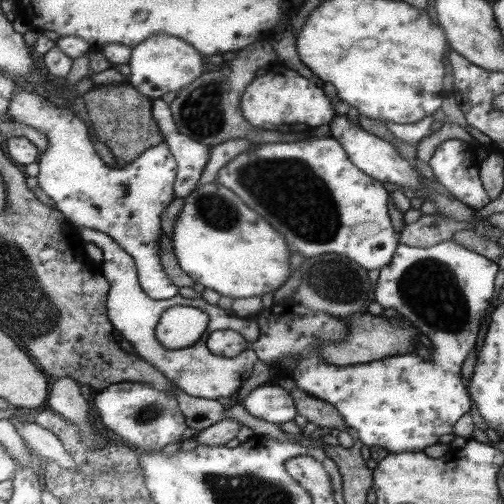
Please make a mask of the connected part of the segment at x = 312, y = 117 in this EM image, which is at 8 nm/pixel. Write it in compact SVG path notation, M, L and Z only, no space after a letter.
M273 66L275 70L265 76L255 78L241 96L241 114L243 118L259 128L259 130L279 130L279 132L301 132L307 128L317 128L321 124L329 124L333 118L333 110L329 106L331 100L325 98L323 88L315 86L315 82L303 78L299 72L285 68L285 66Z

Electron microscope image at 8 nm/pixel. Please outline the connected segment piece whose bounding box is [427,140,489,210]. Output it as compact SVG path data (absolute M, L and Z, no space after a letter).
M447 140L437 146L435 156L427 162L437 182L453 194L453 198L471 210L481 210L489 204L489 194L477 178L477 162L469 146L459 140Z

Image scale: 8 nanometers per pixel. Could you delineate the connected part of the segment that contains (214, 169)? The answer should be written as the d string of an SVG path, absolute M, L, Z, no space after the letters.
M235 138L235 140L229 140L229 142L223 142L223 144L217 144L211 148L211 158L207 162L207 168L199 180L199 184L207 184L207 182L215 182L217 178L217 172L229 164L235 156L239 156L241 152L249 150L253 144L257 142L251 142L249 138Z

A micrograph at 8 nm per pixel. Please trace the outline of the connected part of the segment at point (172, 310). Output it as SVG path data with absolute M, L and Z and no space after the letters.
M169 306L157 324L157 340L169 350L189 348L209 332L209 314L193 306Z

